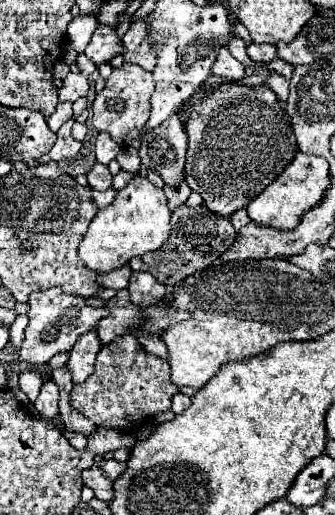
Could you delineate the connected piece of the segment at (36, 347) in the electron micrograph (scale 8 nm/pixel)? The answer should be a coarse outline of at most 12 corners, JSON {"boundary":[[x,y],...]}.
{"boundary":[[60,288],[30,294],[20,358],[42,366],[106,316]]}

